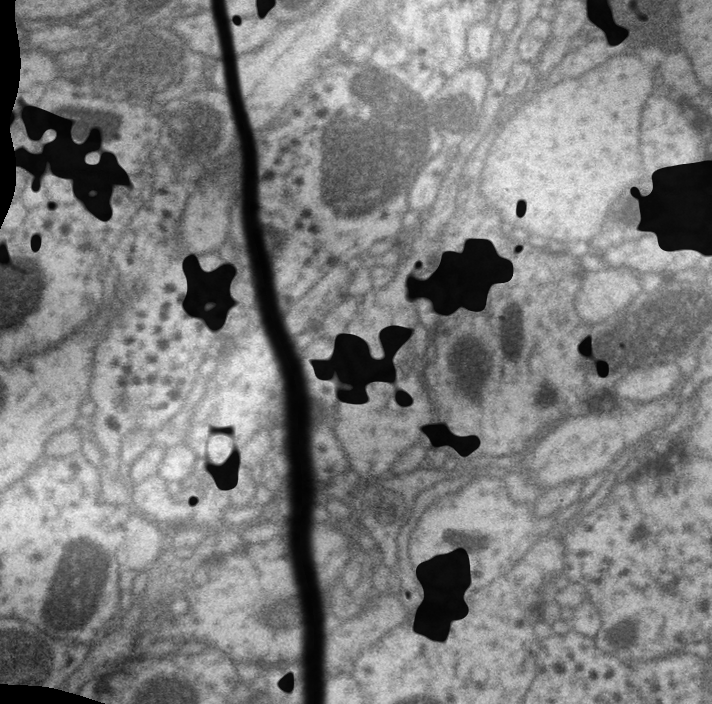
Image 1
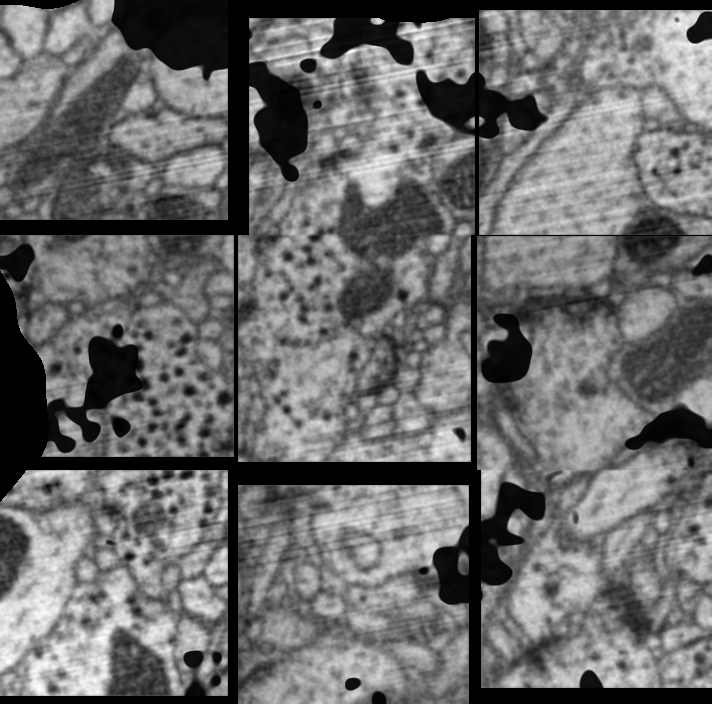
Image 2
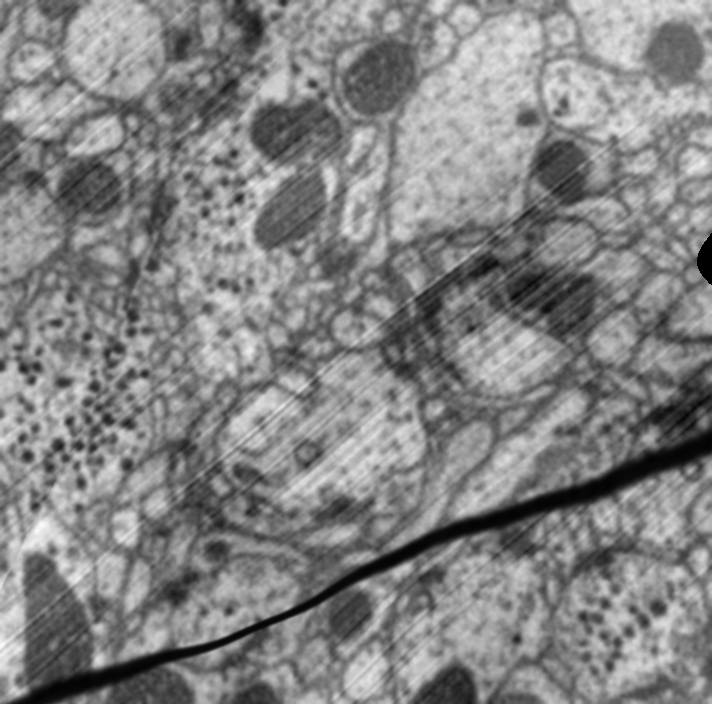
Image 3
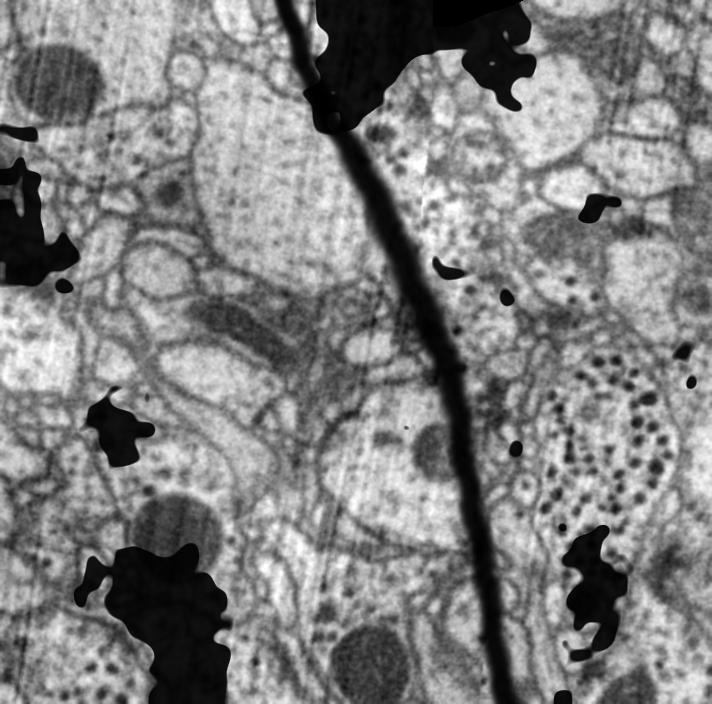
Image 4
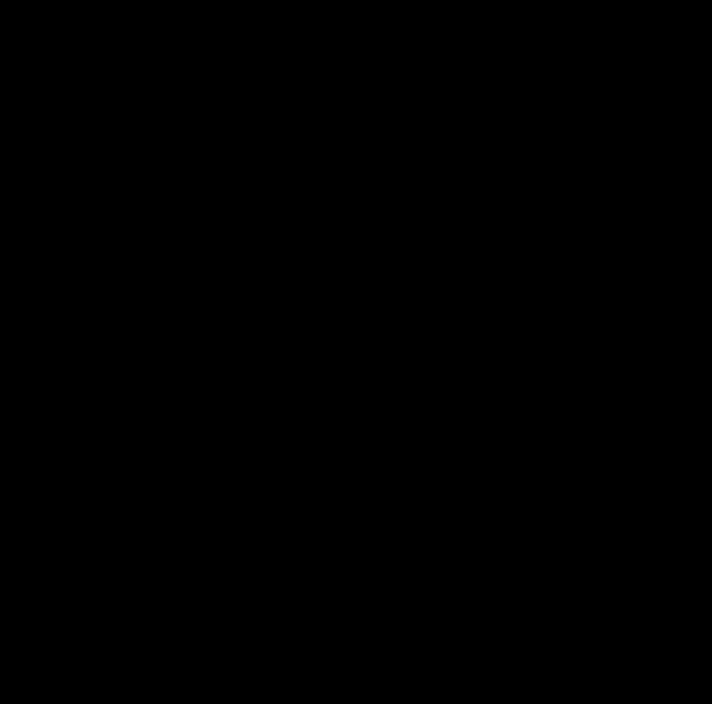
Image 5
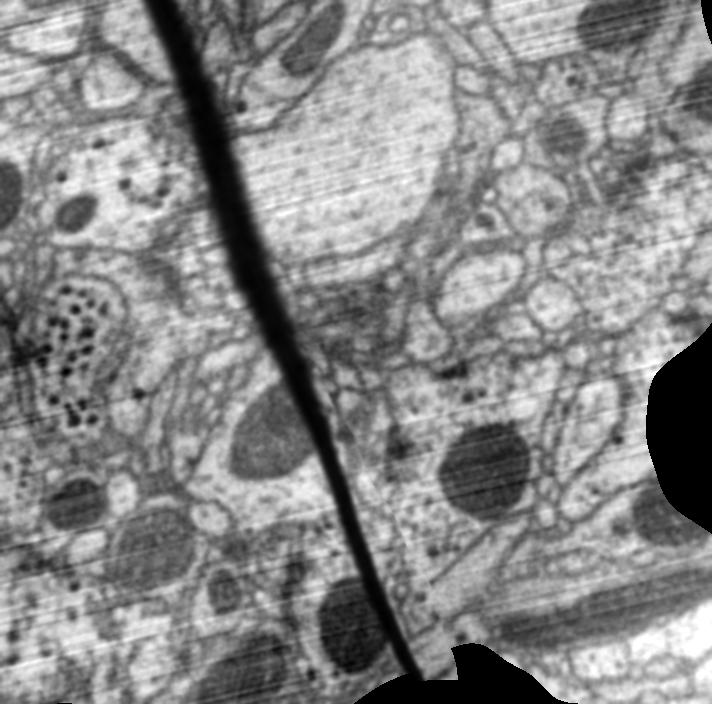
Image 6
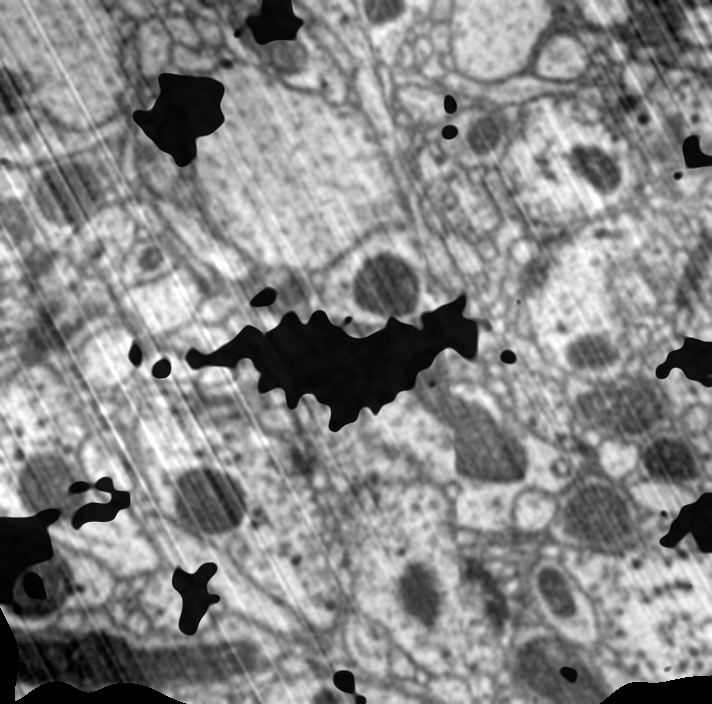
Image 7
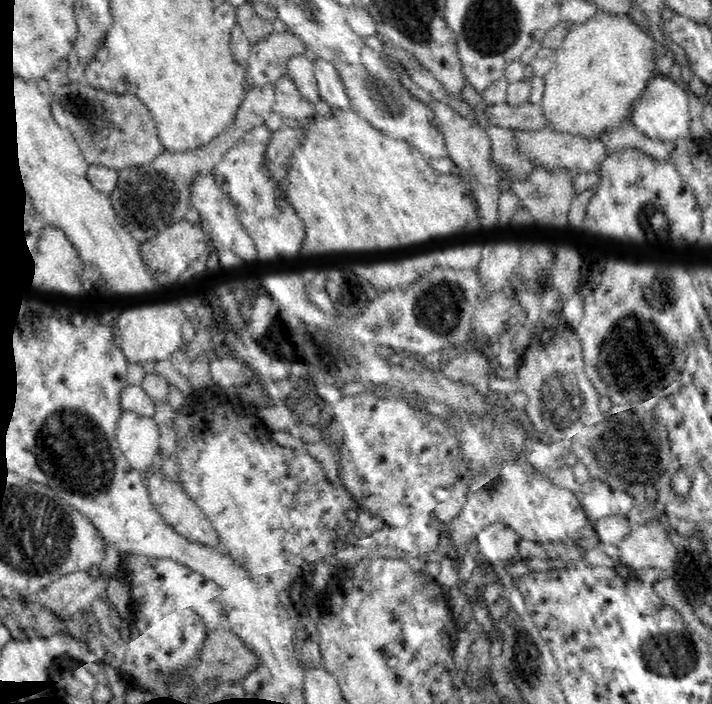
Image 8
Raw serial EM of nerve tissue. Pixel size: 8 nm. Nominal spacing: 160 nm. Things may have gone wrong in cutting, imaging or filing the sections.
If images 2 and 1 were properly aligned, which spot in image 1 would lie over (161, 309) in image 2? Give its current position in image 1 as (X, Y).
(173, 205)

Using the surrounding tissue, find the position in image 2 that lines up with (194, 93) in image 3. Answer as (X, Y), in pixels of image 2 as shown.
(313, 157)

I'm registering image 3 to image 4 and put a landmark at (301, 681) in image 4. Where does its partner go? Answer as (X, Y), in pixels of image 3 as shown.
(418, 623)

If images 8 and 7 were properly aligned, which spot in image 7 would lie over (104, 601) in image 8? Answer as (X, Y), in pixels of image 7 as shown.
(106, 632)

